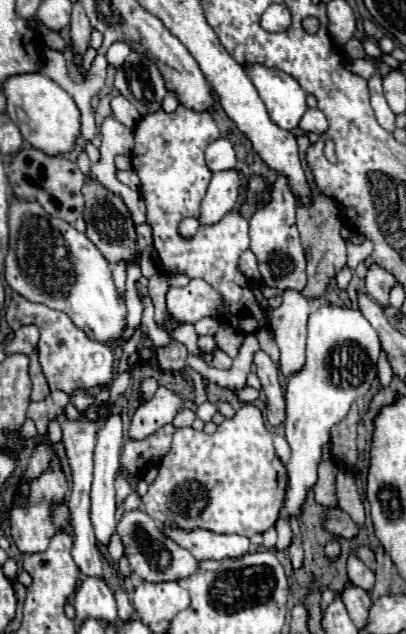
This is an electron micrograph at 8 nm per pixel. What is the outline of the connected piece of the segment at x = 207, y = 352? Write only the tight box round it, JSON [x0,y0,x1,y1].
[199,336,217,362]

